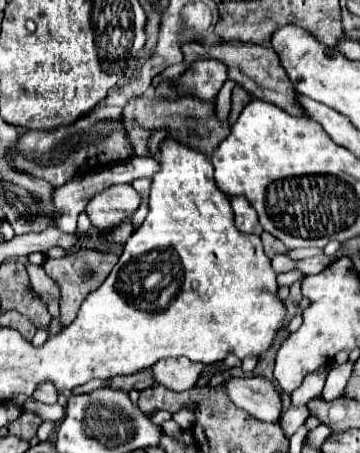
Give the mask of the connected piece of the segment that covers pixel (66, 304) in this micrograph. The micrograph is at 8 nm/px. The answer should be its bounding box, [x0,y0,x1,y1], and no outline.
[43,248,119,326]

